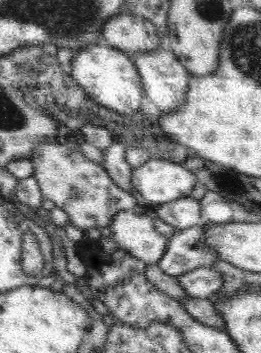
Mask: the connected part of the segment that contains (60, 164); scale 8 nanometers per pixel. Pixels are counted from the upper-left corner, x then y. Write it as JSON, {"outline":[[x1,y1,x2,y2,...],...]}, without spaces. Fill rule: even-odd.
{"outline":[[62,140,41,143,32,153,31,160,35,168,32,176,38,181,42,195,65,210,72,224,85,232,108,227,117,213,133,210,135,205,141,203,137,195,123,191,101,164,89,160,79,151,69,149]]}

